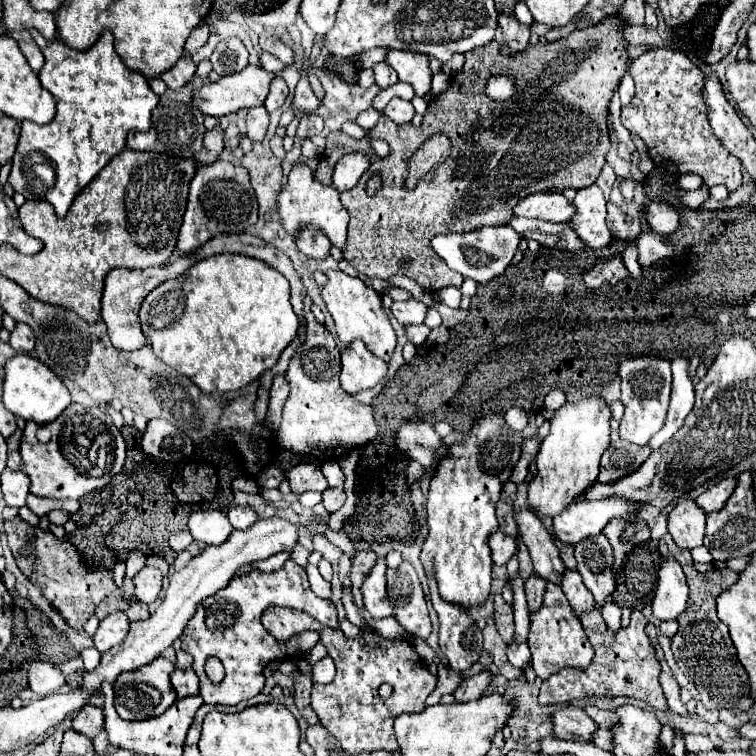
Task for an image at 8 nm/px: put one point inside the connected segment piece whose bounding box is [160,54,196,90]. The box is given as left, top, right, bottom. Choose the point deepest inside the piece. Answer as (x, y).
(183, 70)

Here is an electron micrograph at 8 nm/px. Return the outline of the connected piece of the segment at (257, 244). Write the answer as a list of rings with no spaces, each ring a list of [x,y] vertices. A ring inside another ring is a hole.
[[[226,234],[226,236],[216,236],[212,240],[208,240],[206,244],[202,244],[200,248],[196,248],[194,252],[190,252],[192,260],[202,260],[214,254],[222,254],[222,252],[232,252],[232,254],[244,254],[250,258],[258,258],[262,262],[266,262],[268,266],[276,268],[278,272],[282,272],[292,288],[292,306],[296,316],[300,318],[302,312],[302,298],[306,294],[306,288],[302,284],[302,280],[298,278],[298,274],[294,272],[292,262],[288,260],[288,256],[284,252],[280,252],[278,248],[266,244],[262,238],[258,236],[250,236],[250,234]]]

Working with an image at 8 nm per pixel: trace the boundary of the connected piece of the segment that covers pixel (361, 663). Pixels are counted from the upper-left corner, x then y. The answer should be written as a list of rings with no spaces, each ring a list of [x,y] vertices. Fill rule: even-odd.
[[[320,626],[320,644],[328,650],[328,656],[336,664],[336,678],[332,684],[312,686],[312,708],[320,722],[332,732],[344,752],[362,754],[374,750],[398,752],[398,740],[394,736],[392,722],[404,712],[422,712],[424,700],[436,688],[436,678],[428,672],[424,660],[408,640],[390,640],[378,634],[378,630],[360,628],[356,638],[348,638],[340,628]],[[388,682],[394,692],[382,700],[378,696],[380,684]]]

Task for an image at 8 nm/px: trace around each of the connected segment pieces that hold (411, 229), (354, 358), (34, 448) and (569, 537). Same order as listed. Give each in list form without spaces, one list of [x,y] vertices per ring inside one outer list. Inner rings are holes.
[[[610,16],[596,26],[588,26],[582,30],[574,30],[566,38],[556,42],[548,42],[546,46],[528,46],[524,52],[516,56],[502,54],[498,42],[488,44],[488,48],[476,48],[466,52],[466,64],[460,72],[456,72],[450,80],[450,88],[440,96],[432,98],[432,106],[424,114],[422,126],[412,124],[392,124],[386,116],[380,116],[378,124],[368,132],[368,138],[348,140],[342,132],[332,132],[326,142],[326,156],[318,162],[314,172],[316,180],[326,186],[332,186],[332,170],[342,154],[348,150],[368,150],[372,156],[372,166],[360,178],[358,186],[352,190],[340,192],[340,200],[350,214],[348,238],[344,246],[344,260],[348,260],[358,272],[364,272],[368,278],[388,280],[398,272],[398,264],[408,260],[410,266],[404,270],[414,282],[418,282],[426,292],[438,292],[446,286],[460,288],[462,274],[450,270],[436,252],[430,250],[430,240],[438,234],[450,232],[470,232],[482,226],[502,226],[514,214],[512,206],[516,206],[524,196],[532,192],[562,192],[566,188],[586,188],[596,182],[606,152],[610,150],[608,138],[608,102],[612,98],[614,88],[620,78],[628,70],[626,60],[626,44],[622,38],[626,22],[618,16]],[[494,74],[504,74],[516,82],[516,94],[508,102],[494,102],[486,96],[486,82]],[[428,132],[442,132],[450,138],[450,156],[434,166],[414,190],[404,190],[406,164],[414,150],[420,148],[428,140]],[[372,138],[382,138],[388,142],[390,152],[386,158],[378,158],[372,152]],[[372,176],[380,176],[382,186],[376,194],[366,194],[366,182]]]
[[[354,340],[350,346],[346,346],[340,358],[342,358],[340,384],[342,390],[346,390],[348,394],[358,394],[360,390],[376,386],[388,370],[388,364],[376,358],[372,352],[368,352],[362,340]]]
[[[70,404],[54,422],[26,422],[20,442],[20,456],[20,470],[32,480],[32,494],[58,500],[80,500],[86,494],[106,486],[122,470],[126,444],[120,430],[108,424],[108,412],[104,408],[84,408],[80,404]],[[42,428],[50,432],[48,442],[38,440],[38,430]]]
[[[606,498],[606,500],[582,500],[572,502],[560,516],[554,516],[554,530],[552,534],[562,544],[578,544],[586,536],[600,534],[602,528],[608,524],[608,520],[616,516],[628,516],[632,512],[640,512],[642,506],[620,500],[620,498]]]

